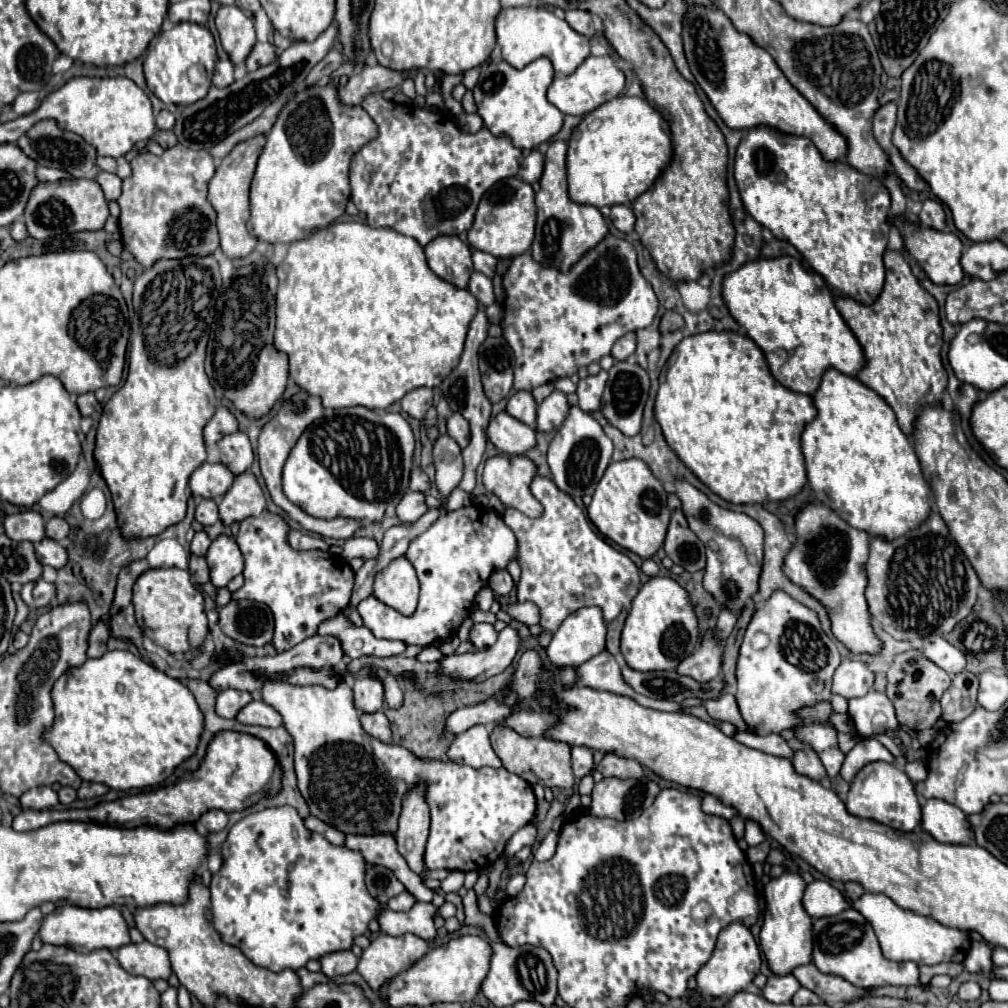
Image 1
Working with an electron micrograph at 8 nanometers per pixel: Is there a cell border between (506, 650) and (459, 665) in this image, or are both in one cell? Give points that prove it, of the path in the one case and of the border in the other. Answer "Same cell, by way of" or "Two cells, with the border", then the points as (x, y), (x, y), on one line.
Same cell, by way of (482, 664)

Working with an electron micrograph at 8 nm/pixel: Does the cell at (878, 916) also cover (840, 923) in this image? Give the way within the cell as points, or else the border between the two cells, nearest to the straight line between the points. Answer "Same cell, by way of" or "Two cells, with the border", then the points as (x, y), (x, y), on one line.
Two cells, with the border (851, 906), (858, 910), (873, 927), (878, 945), (880, 945), (885, 958), (897, 962), (913, 961), (918, 966)

